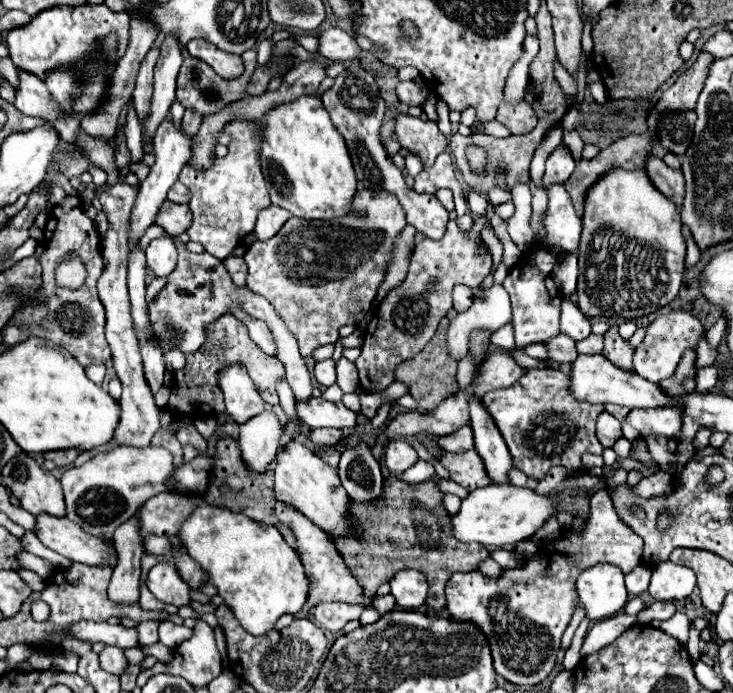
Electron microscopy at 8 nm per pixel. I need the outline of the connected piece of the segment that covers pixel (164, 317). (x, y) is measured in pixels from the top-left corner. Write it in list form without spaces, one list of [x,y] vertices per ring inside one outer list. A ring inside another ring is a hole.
[[[172,237],[178,249],[178,265],[176,269],[164,277],[164,279],[154,279],[148,289],[146,289],[146,301],[148,301],[148,315],[150,315],[150,323],[154,327],[156,337],[162,343],[164,351],[170,349],[180,349],[182,353],[196,353],[200,349],[200,345],[206,339],[204,327],[212,321],[216,321],[220,315],[224,315],[232,305],[244,307],[246,313],[264,319],[272,331],[272,339],[276,347],[276,357],[282,361],[284,369],[286,369],[286,381],[290,383],[290,389],[296,397],[296,401],[304,403],[312,397],[312,383],[310,383],[310,373],[304,365],[304,359],[298,351],[298,343],[296,337],[284,327],[284,321],[280,319],[280,315],[276,315],[274,307],[260,295],[256,295],[250,289],[240,289],[232,283],[224,263],[216,257],[212,257],[210,253],[190,253],[186,249],[186,245],[178,239]]]

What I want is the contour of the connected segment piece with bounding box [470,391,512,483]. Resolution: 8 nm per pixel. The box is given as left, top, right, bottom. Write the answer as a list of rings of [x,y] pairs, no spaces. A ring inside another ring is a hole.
[[[470,391],[470,425],[474,429],[476,451],[482,457],[486,471],[494,483],[508,483],[508,469],[512,467],[510,451],[500,435],[494,419],[484,411],[480,397]]]

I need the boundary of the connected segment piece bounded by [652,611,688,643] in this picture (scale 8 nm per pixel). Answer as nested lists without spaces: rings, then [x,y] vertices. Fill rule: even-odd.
[[[678,611],[678,613],[676,613],[672,619],[668,619],[668,621],[654,621],[652,627],[662,629],[664,633],[676,637],[680,643],[686,643],[686,641],[688,641],[688,617],[686,617],[682,611]]]

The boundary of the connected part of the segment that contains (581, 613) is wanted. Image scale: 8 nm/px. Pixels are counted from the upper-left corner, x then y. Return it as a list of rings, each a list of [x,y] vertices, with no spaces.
[[[578,607],[576,613],[574,613],[574,617],[572,617],[572,621],[570,621],[570,625],[568,625],[568,629],[566,629],[566,633],[564,633],[564,637],[562,637],[562,647],[564,647],[564,649],[570,645],[570,641],[572,641],[574,633],[576,633],[576,629],[578,629],[578,625],[580,625],[580,621],[582,621],[584,617],[586,617],[586,611]]]

